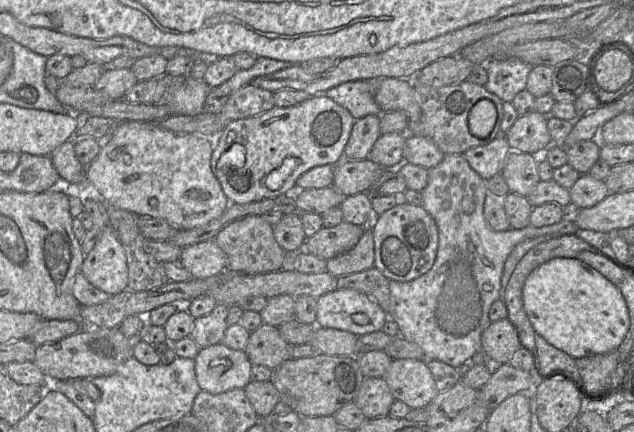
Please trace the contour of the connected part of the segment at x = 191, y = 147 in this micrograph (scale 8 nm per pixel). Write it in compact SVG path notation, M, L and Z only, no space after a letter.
M123 121L117 125L96 158L86 167L85 184L79 192L96 191L112 206L138 216L166 221L174 230L201 227L219 218L230 201L211 170L213 140L205 135L177 134L156 122Z

